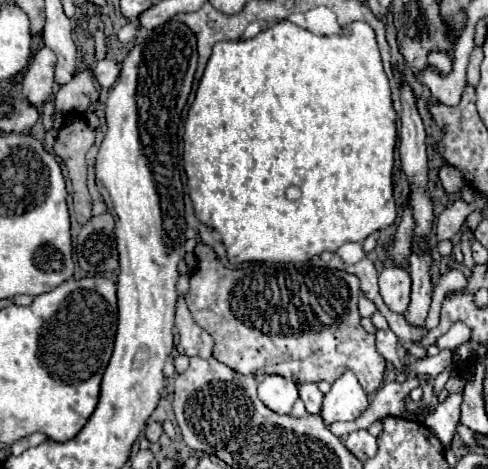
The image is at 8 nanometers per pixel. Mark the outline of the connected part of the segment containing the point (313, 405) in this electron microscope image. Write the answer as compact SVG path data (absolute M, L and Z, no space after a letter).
M298 382L298 390L300 390L300 398L306 404L306 410L310 414L320 414L322 408L322 392L318 390L316 384L300 384Z

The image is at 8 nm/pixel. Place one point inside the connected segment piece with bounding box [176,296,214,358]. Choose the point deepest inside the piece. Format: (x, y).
(194, 341)

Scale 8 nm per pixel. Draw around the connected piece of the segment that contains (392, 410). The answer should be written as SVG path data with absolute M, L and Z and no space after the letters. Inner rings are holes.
M408 378L406 382L399 383L386 382L378 388L372 404L368 406L368 410L354 422L336 422L330 426L330 430L338 436L338 438L344 438L348 436L350 432L354 430L360 430L360 428L370 428L372 422L376 420L382 420L386 416L404 417L412 412L409 412L404 407L404 398L412 392L412 388L420 386L420 380L418 378Z

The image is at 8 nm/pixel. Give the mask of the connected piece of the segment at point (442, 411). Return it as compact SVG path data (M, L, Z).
M460 392L450 394L446 398L446 402L438 404L436 410L424 418L424 424L442 442L444 450L448 450L452 446L452 438L456 434L456 424L460 420L460 402L462 402Z

